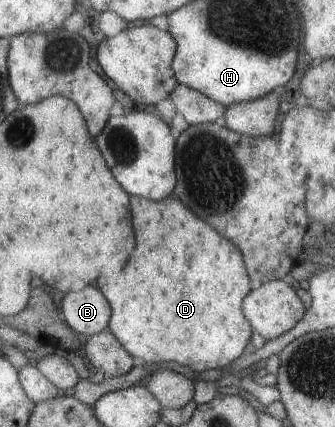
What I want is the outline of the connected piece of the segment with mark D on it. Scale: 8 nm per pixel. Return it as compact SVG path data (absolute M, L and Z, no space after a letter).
M129 196L129 202L137 244L141 246L135 246L135 250L125 258L117 272L97 278L97 288L110 306L107 330L141 363L164 365L172 360L197 373L227 366L243 354L243 348L253 331L241 308L243 298L251 289L250 278L239 250L229 240L221 238L203 220L193 216L173 196L161 202Z

